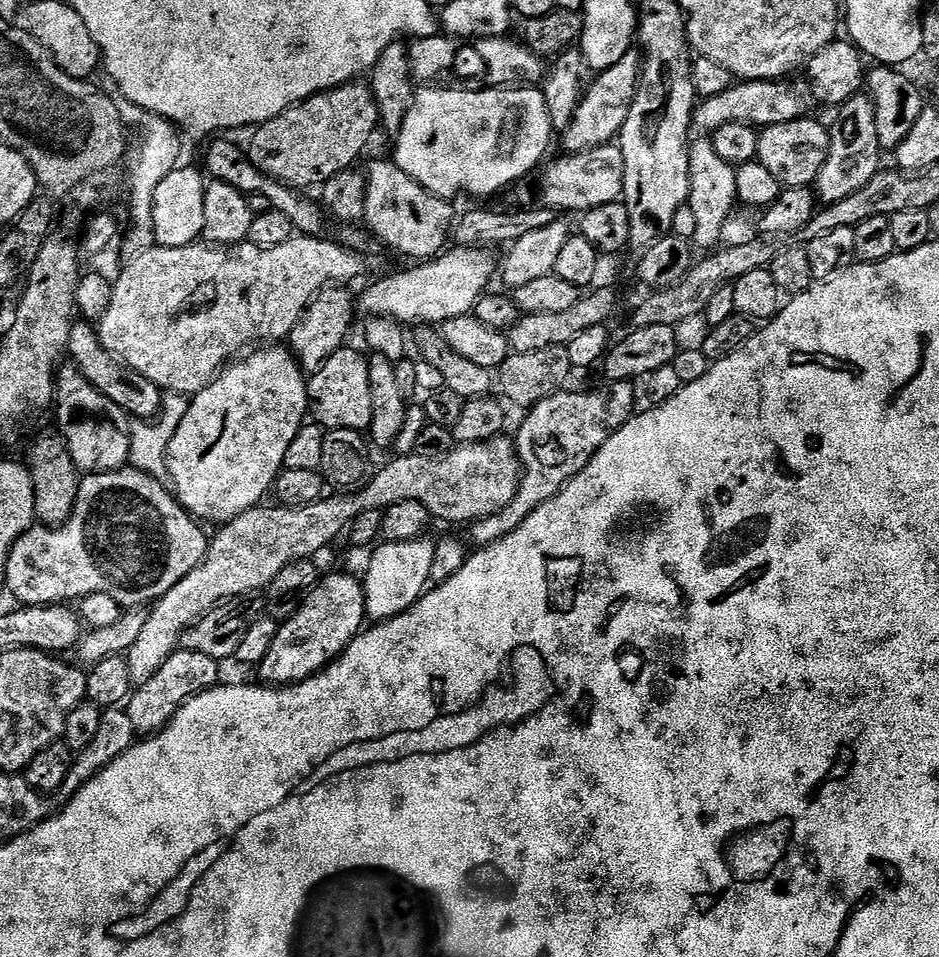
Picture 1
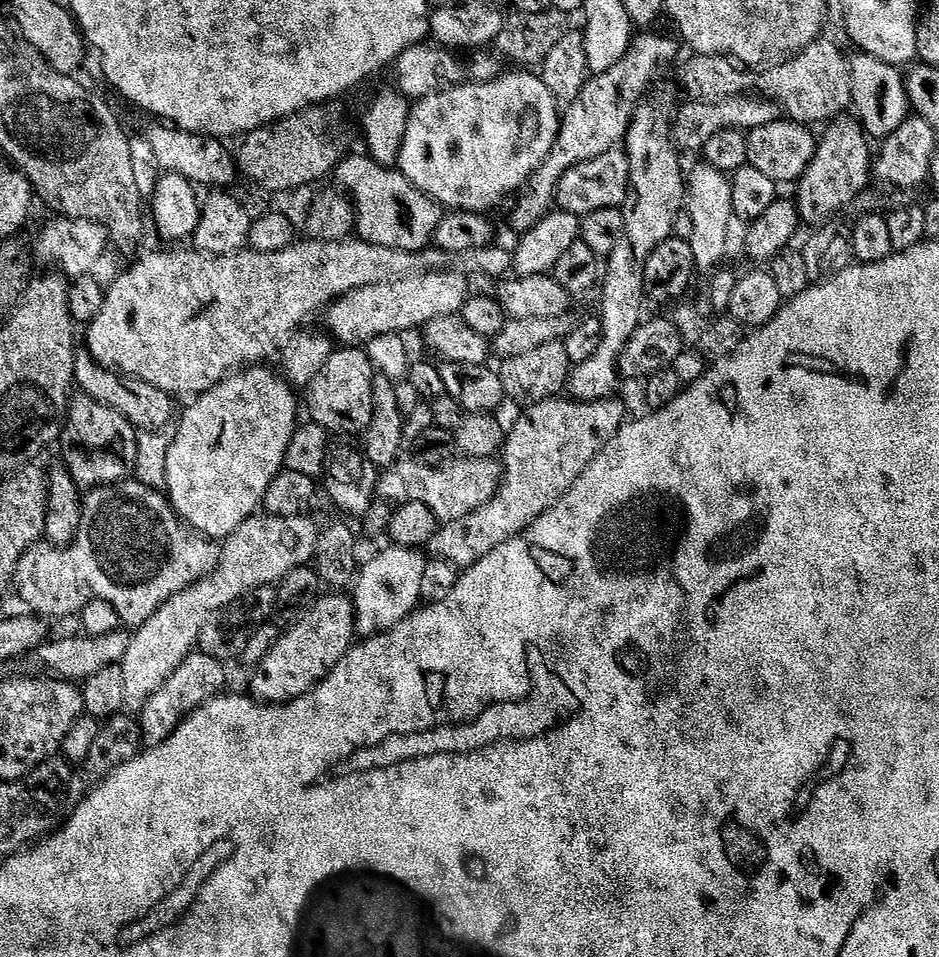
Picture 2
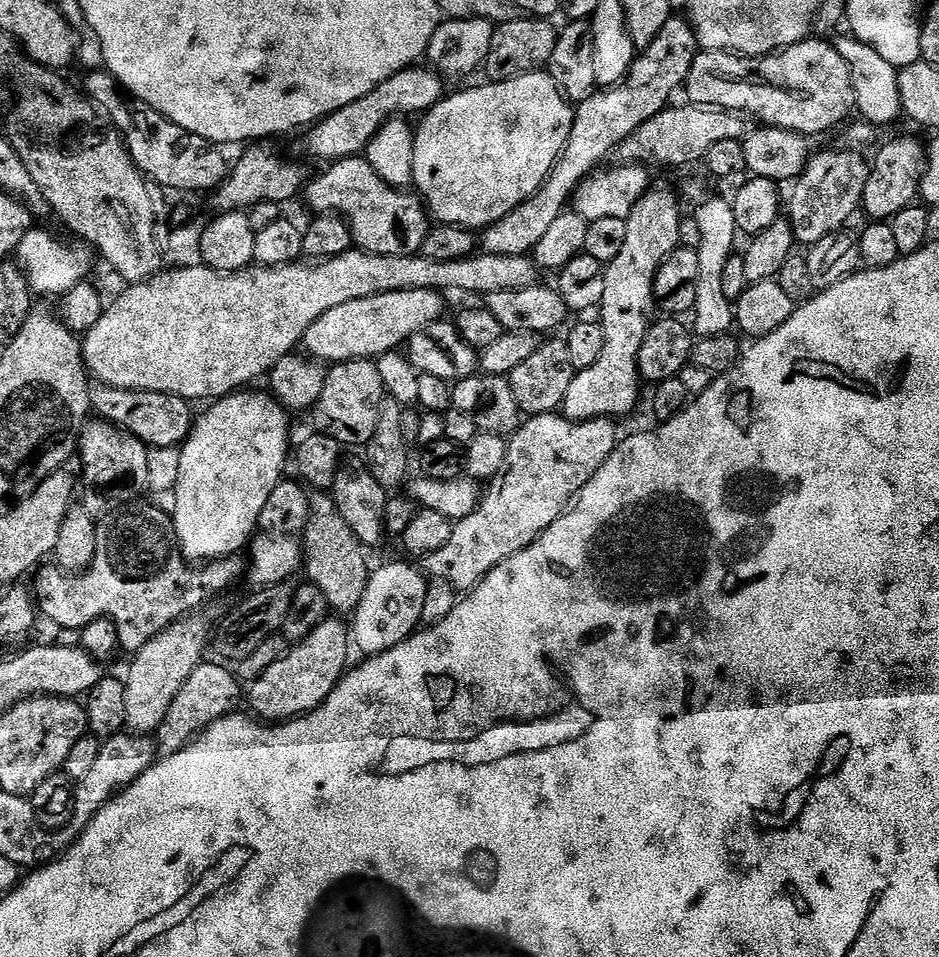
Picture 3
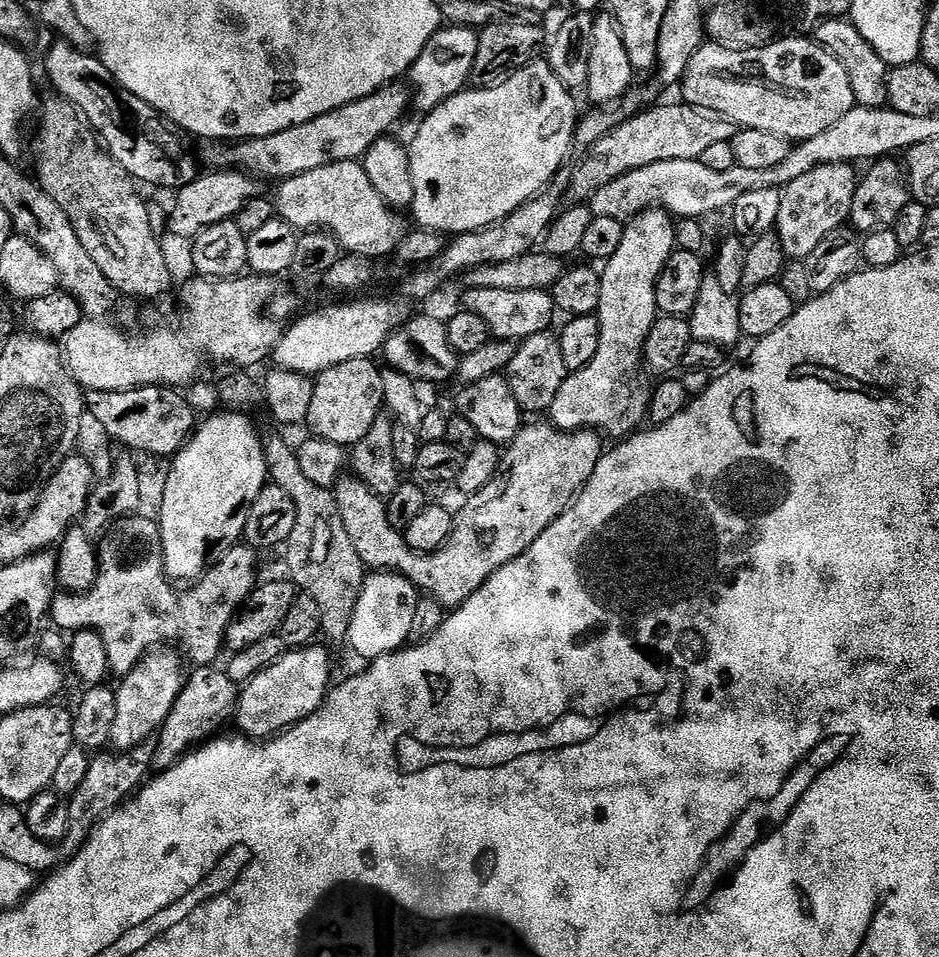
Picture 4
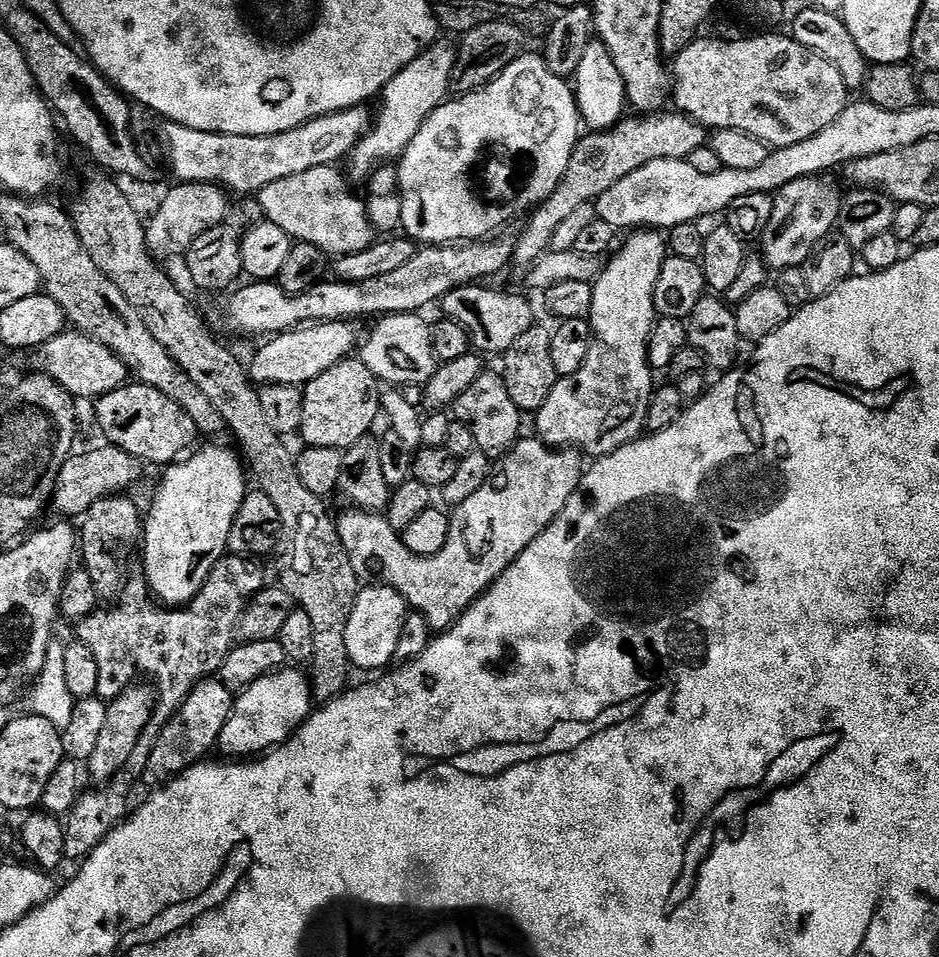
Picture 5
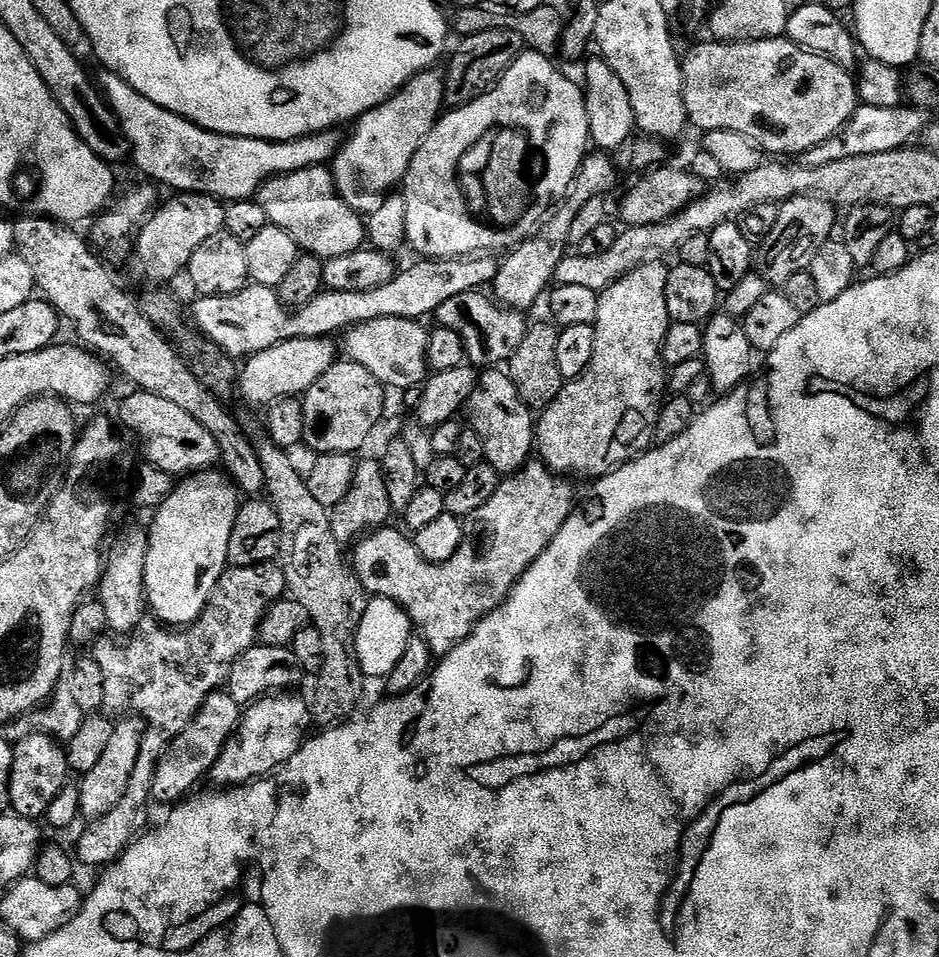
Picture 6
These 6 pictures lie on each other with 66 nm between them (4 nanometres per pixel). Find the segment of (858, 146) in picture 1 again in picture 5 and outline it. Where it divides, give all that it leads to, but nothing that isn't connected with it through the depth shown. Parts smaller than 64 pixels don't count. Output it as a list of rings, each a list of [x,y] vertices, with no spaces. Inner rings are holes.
[[[807,176],[798,182],[790,182],[785,188],[780,189],[775,193],[774,199],[776,201],[774,218],[770,222],[767,230],[767,235],[772,236],[772,240],[765,239],[764,252],[768,255],[770,263],[776,267],[776,270],[783,270],[786,268],[799,268],[808,263],[812,258],[812,253],[833,235],[832,228],[841,223],[842,209],[845,207],[845,197],[840,197],[840,188],[836,184],[831,184],[828,178],[824,176]]]

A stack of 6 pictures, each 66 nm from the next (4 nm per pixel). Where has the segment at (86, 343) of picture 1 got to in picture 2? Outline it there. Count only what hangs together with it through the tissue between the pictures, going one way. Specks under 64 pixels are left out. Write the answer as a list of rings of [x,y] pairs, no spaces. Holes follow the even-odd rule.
[[[86,350],[77,351],[74,358],[74,384],[83,395],[94,398],[94,402],[102,402],[102,406],[110,406],[110,410],[122,414],[122,418],[126,418],[141,433],[163,433],[164,427],[173,423],[173,397],[150,386],[150,382],[125,378],[111,368],[102,367]]]

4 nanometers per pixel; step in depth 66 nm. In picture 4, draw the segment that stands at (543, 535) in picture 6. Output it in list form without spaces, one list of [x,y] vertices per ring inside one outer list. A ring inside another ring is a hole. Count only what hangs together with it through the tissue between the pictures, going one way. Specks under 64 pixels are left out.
[[[545,424],[521,427],[519,434],[507,445],[496,477],[481,492],[467,497],[463,501],[464,509],[455,513],[448,543],[438,552],[412,552],[404,541],[403,531],[390,526],[385,497],[370,490],[355,474],[341,475],[334,489],[338,514],[342,518],[342,526],[346,526],[346,534],[350,534],[350,542],[354,542],[354,550],[358,550],[358,558],[364,563],[365,569],[397,572],[421,593],[427,594],[448,610],[455,610],[468,601],[499,568],[517,560],[563,512],[568,511],[580,495],[580,491],[588,485],[588,479],[594,474],[601,456],[606,451],[606,445],[603,444],[605,441],[591,430],[561,432],[559,428]]]

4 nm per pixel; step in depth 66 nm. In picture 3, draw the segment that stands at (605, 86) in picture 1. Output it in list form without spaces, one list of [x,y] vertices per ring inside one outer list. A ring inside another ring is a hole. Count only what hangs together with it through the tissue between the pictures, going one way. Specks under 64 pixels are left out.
[[[673,15],[633,60],[620,83],[593,91],[575,105],[568,140],[542,186],[530,199],[510,210],[510,214],[483,229],[479,247],[490,254],[528,256],[550,230],[551,223],[569,207],[577,185],[597,171],[600,162],[611,152],[613,155],[638,126],[650,122],[650,118],[673,103],[672,95],[685,87],[697,51],[696,33],[691,24],[683,15]]]

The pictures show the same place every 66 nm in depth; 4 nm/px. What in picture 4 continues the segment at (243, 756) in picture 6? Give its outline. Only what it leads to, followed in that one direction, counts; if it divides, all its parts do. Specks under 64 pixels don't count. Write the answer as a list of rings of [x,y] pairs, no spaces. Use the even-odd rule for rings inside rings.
[[[309,646],[307,648],[294,648],[285,651],[282,658],[278,658],[268,668],[263,668],[255,678],[243,685],[238,701],[238,707],[234,712],[234,724],[245,737],[257,742],[263,742],[281,732],[290,729],[298,722],[302,722],[307,716],[312,716],[323,706],[328,698],[332,680],[332,660],[324,648]]]

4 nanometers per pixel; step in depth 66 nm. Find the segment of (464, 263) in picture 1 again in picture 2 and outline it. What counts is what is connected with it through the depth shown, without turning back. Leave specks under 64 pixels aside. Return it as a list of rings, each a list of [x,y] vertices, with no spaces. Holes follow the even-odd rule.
[[[431,272],[418,278],[408,278],[406,282],[386,282],[382,286],[359,288],[328,305],[326,315],[328,315],[329,330],[327,331],[331,339],[340,346],[366,346],[376,336],[408,334],[411,328],[423,329],[424,325],[429,324],[434,318],[457,315],[468,301],[470,295],[468,284],[470,284],[469,277],[462,274]]]

